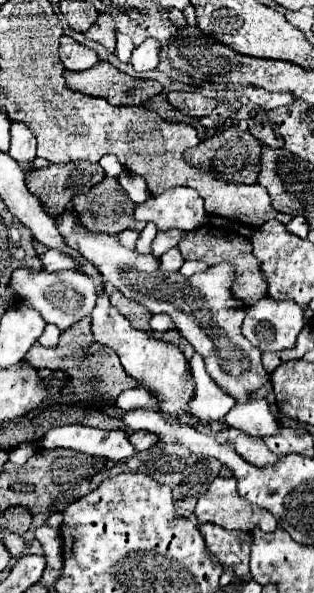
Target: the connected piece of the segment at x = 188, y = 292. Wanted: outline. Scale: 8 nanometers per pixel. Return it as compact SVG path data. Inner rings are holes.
M68 211L56 217L60 233L66 237L66 243L72 249L78 249L96 269L102 273L104 281L112 283L120 289L128 299L142 303L150 313L166 313L174 321L176 329L190 341L198 355L202 355L206 363L208 375L236 399L232 411L224 417L224 421L244 431L246 435L270 435L278 431L278 421L270 413L270 403L264 399L254 399L252 395L268 383L270 375L262 367L262 351L258 351L242 333L242 319L246 315L246 305L236 301L230 293L230 285L234 281L234 267L228 263L210 267L208 271L192 275L188 281L180 275L164 275L158 269L158 259L154 255L138 255L118 243L114 235L102 235L88 229L78 229Z

